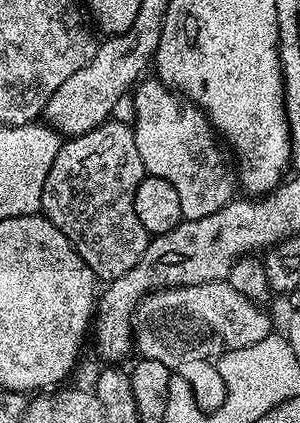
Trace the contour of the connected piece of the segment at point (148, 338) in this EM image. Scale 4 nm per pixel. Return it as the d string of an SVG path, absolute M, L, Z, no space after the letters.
M223 280L161 288L142 298L135 317L135 348L144 359L161 362L171 370L175 363L205 362L231 350L255 346L274 331L269 316L256 300L249 300Z

